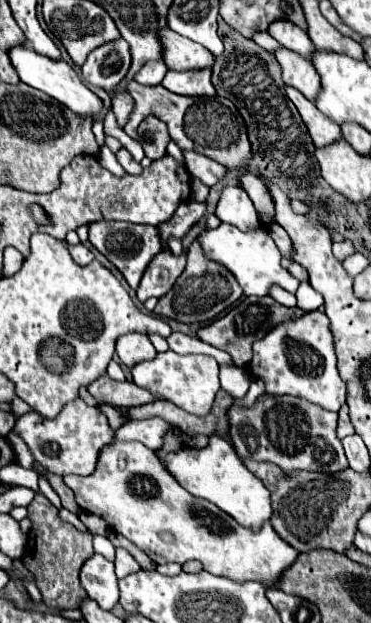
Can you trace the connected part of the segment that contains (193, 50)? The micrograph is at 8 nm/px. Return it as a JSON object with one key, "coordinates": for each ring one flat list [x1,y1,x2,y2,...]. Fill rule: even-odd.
{"coordinates":[[161,29,157,37,167,67,173,67,175,71,189,71,193,67,213,67,213,57,199,43,193,43,191,39,185,39,169,29]]}

